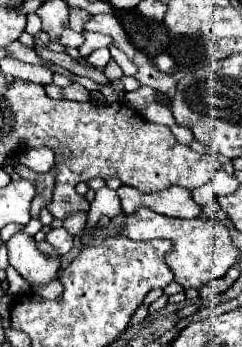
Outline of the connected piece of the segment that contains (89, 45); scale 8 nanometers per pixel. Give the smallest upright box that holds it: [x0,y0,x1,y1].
[79,30,111,58]

